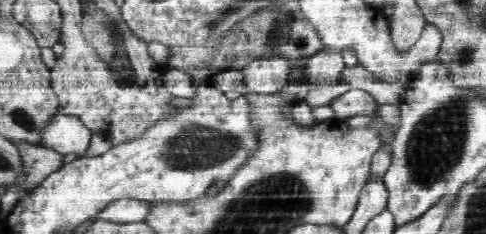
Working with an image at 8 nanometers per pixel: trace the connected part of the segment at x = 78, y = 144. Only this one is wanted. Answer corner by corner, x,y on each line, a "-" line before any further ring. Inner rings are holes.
57,111
38,132
43,147
61,155
75,154
78,158
88,154
93,133
77,118

